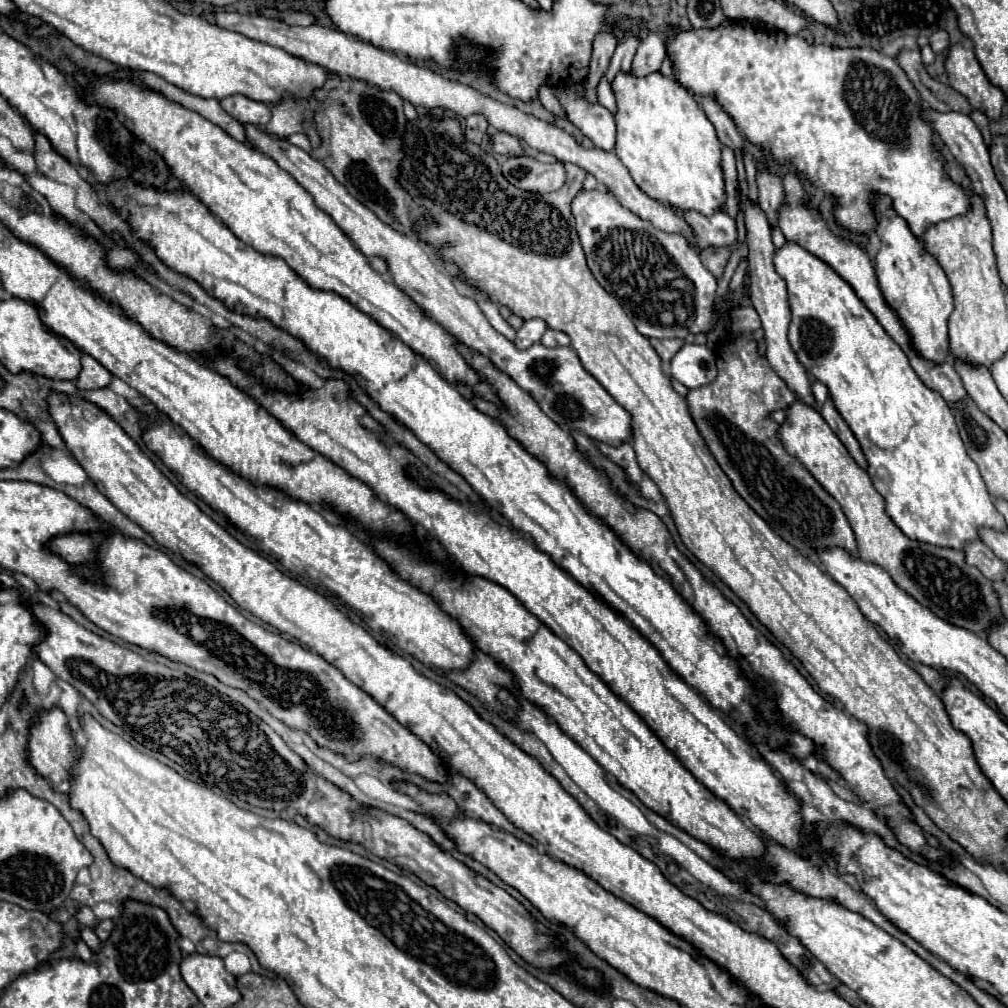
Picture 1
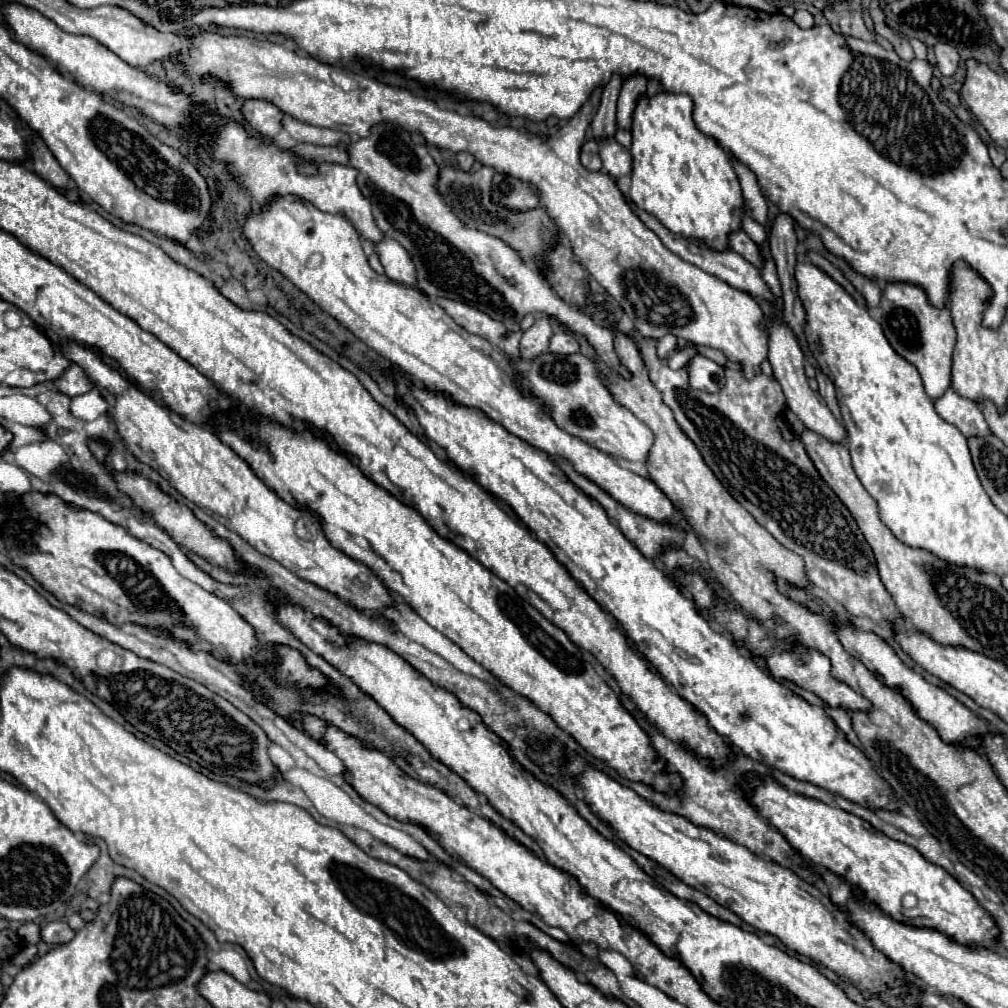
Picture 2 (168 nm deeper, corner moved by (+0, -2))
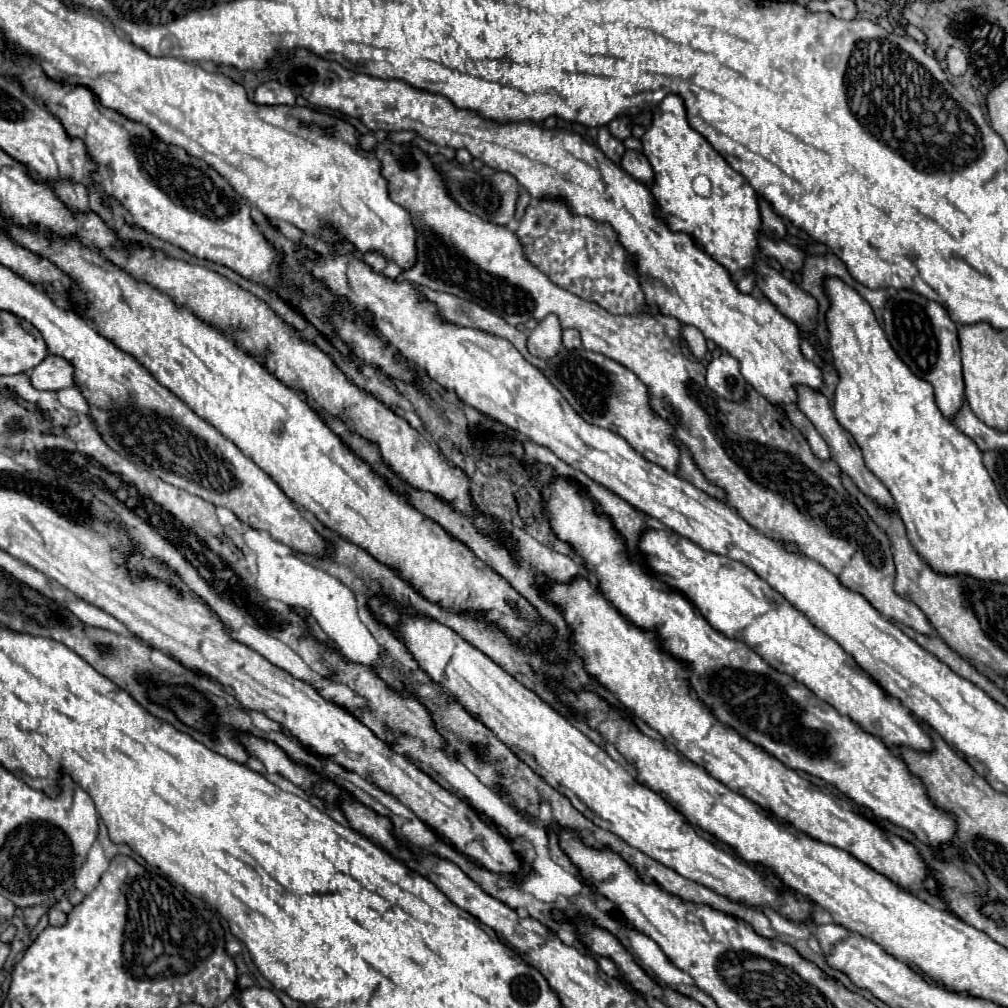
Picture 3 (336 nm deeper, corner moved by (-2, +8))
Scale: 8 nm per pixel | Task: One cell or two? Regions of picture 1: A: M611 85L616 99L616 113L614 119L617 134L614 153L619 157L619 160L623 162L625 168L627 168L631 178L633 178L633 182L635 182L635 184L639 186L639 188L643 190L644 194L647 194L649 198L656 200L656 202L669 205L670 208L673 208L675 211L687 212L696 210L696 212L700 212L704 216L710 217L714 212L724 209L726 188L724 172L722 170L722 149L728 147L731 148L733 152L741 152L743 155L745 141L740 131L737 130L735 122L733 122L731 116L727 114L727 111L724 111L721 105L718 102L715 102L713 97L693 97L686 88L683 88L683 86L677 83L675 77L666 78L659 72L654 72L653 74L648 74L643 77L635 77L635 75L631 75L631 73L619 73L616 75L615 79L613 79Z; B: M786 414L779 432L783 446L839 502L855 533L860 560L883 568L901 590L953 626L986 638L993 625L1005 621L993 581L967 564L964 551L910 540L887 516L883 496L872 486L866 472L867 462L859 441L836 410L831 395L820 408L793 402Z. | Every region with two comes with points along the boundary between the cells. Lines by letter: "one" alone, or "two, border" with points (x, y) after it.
A: two, border (697, 98), (699, 106), (714, 127), (716, 136), (723, 147)
B: two, border (819, 408), (822, 419), (844, 445), (848, 453), (865, 469)

